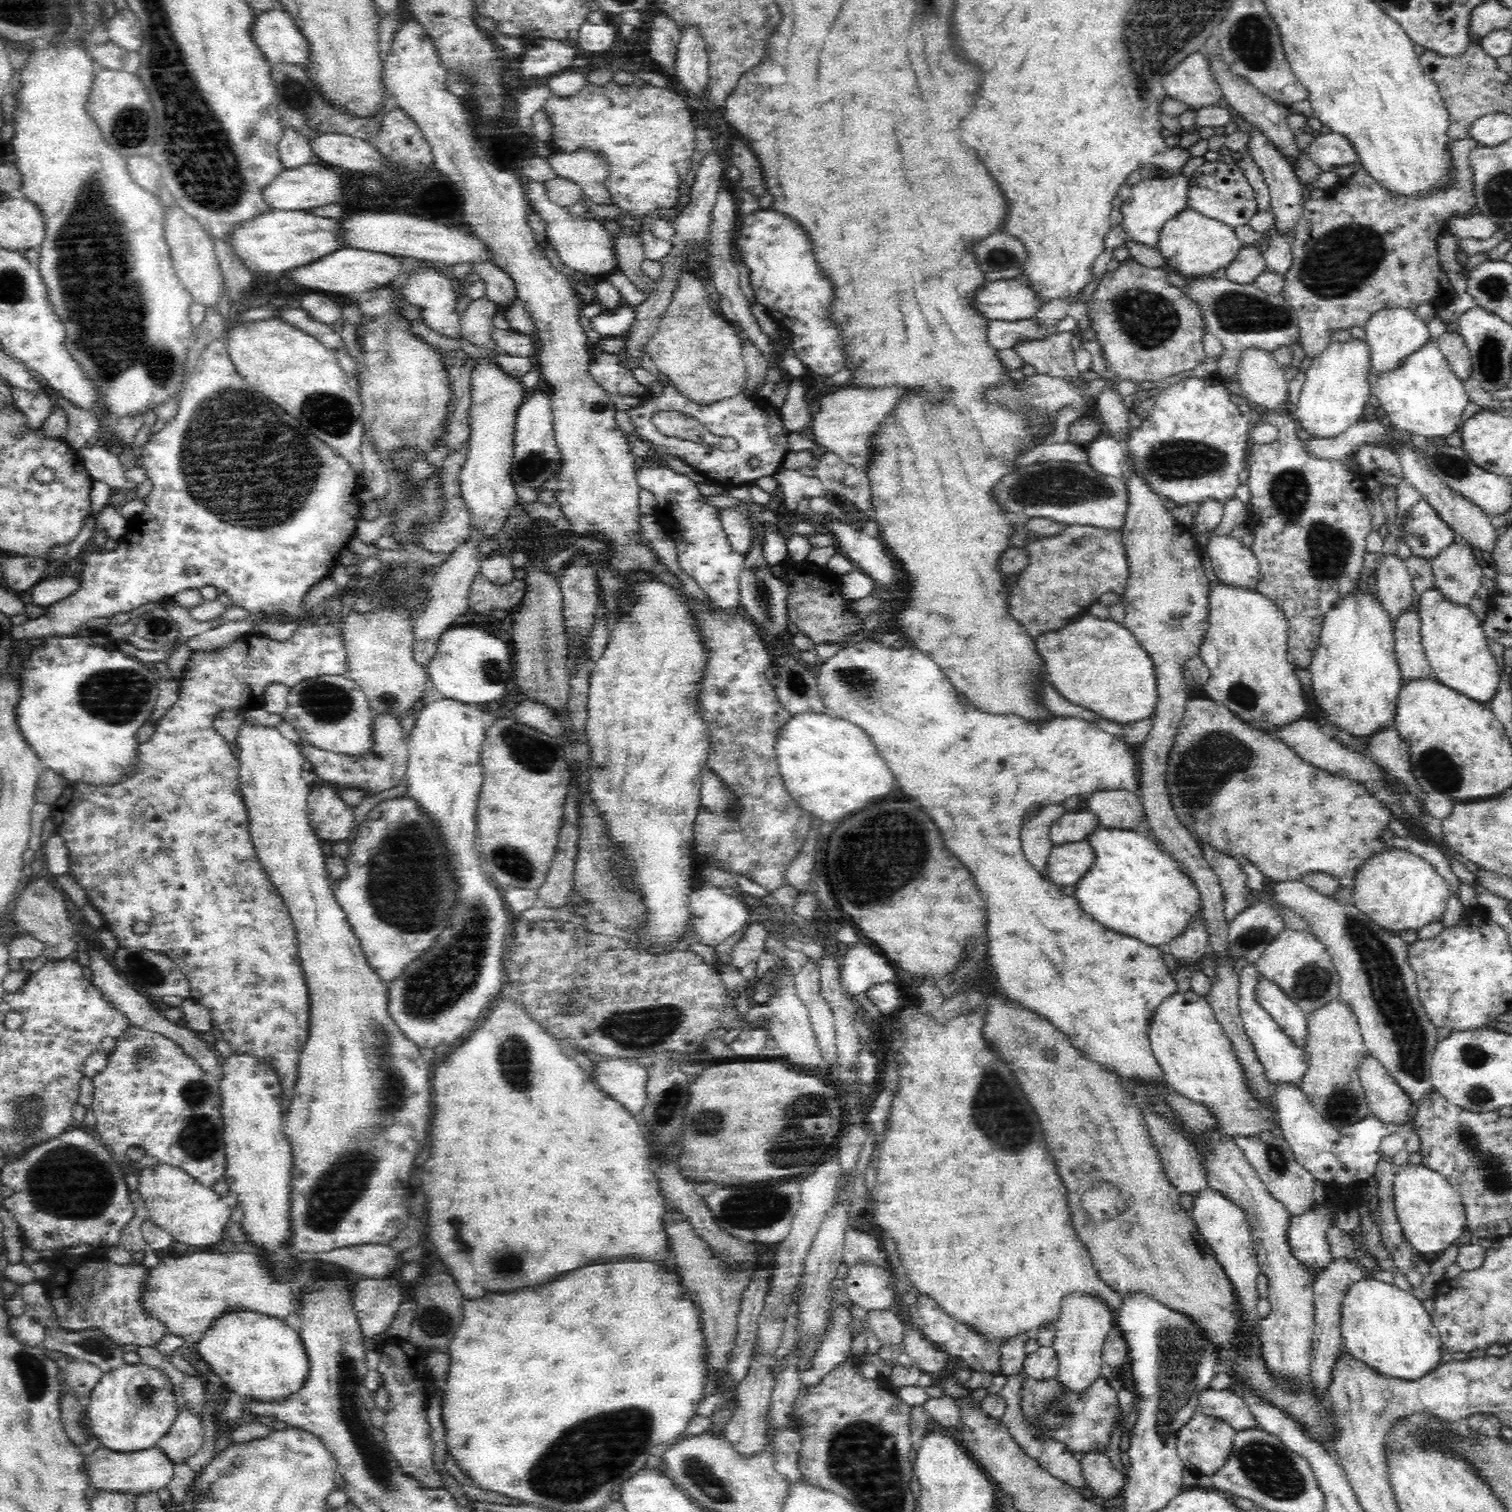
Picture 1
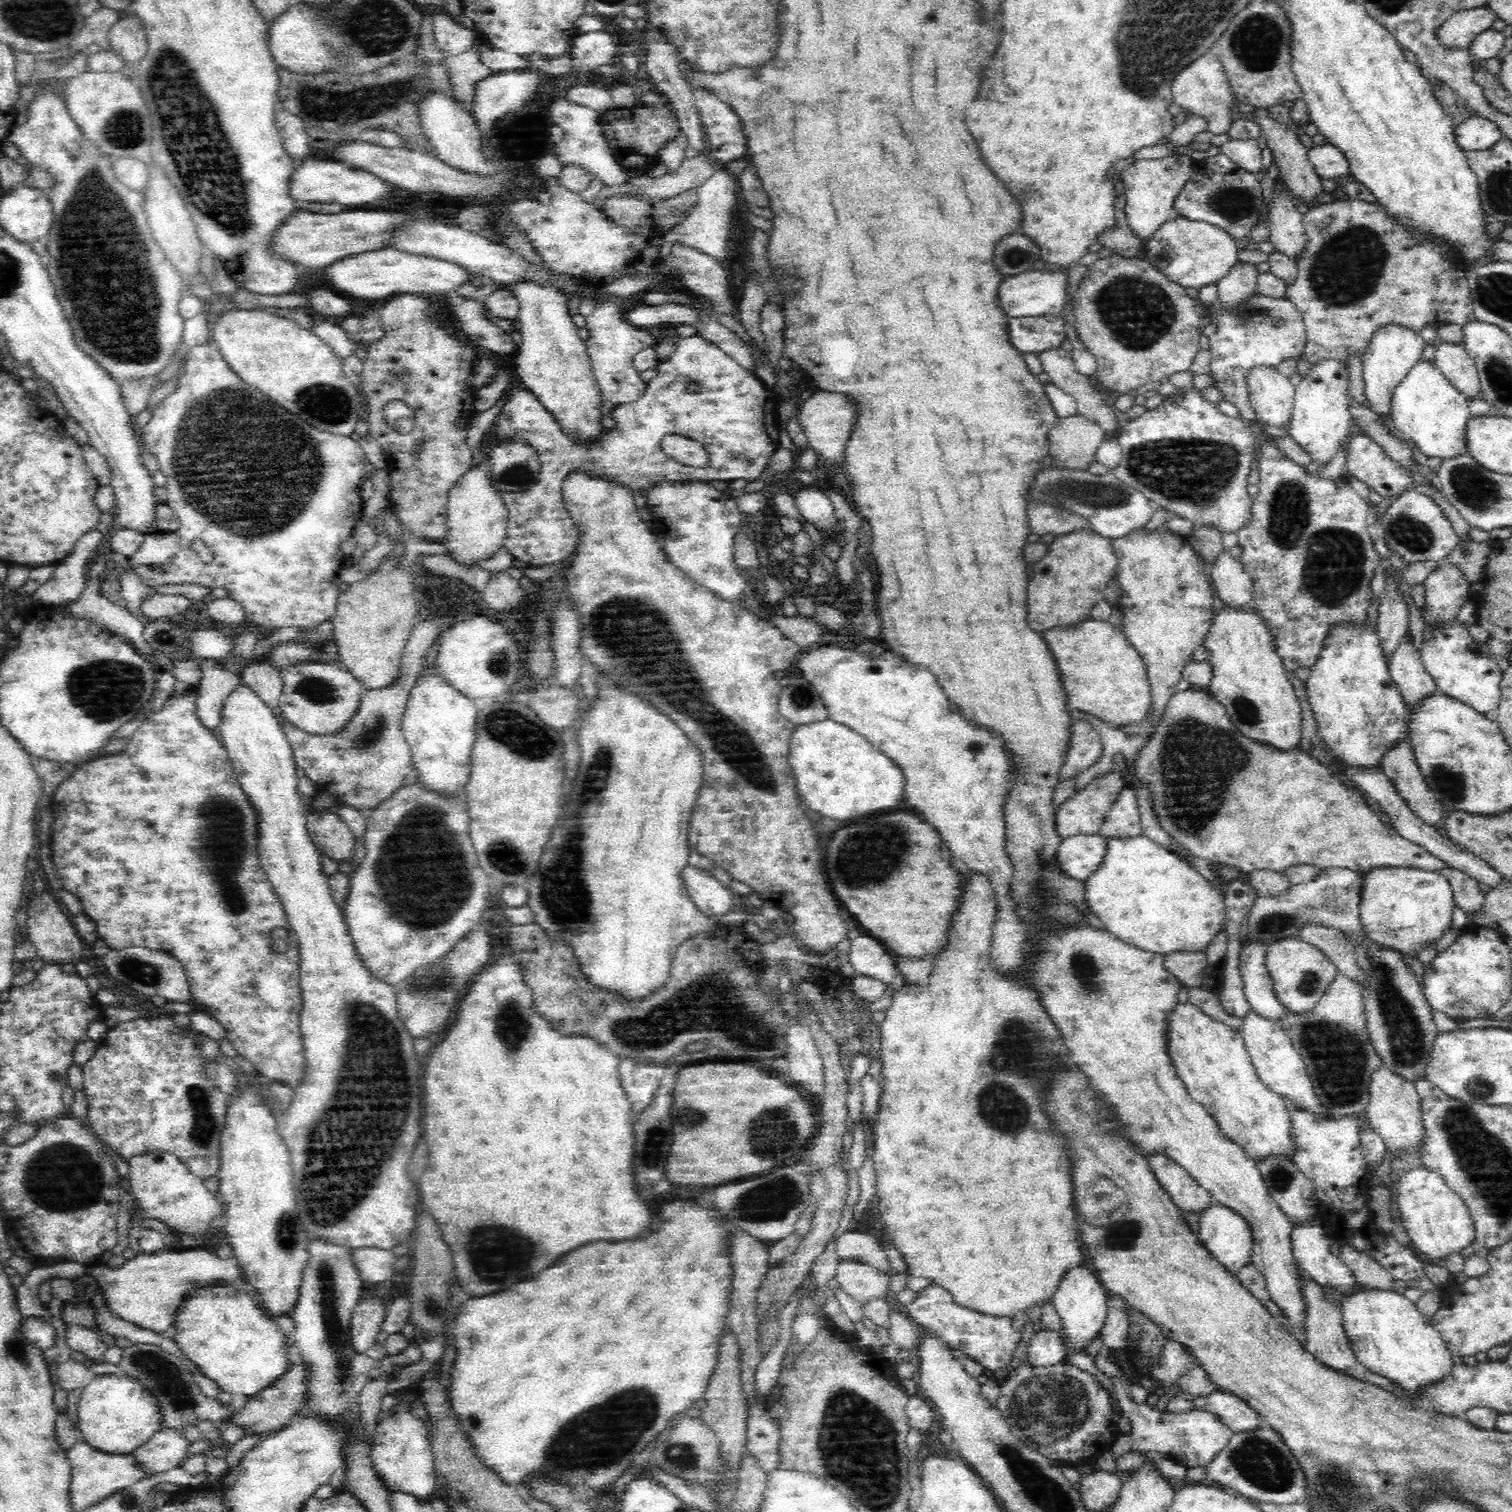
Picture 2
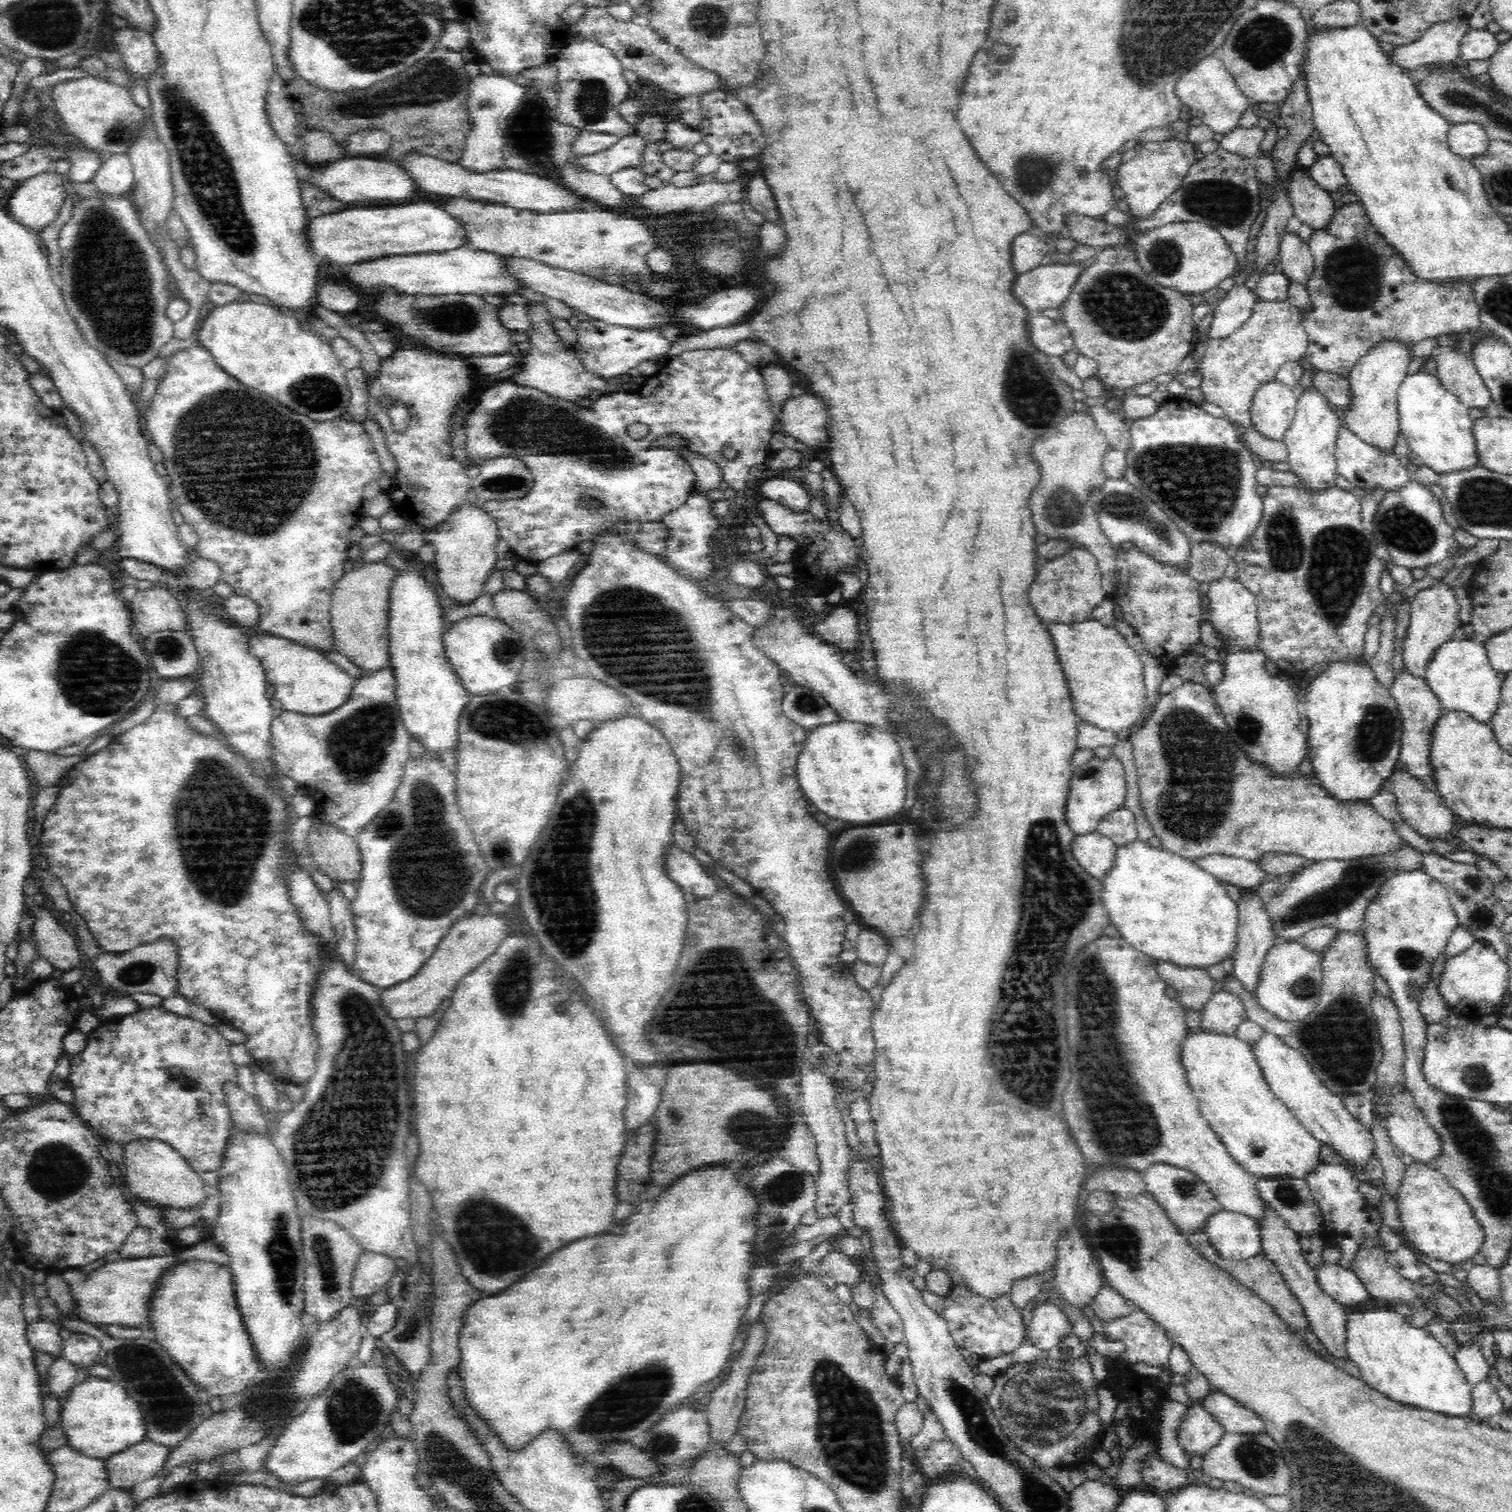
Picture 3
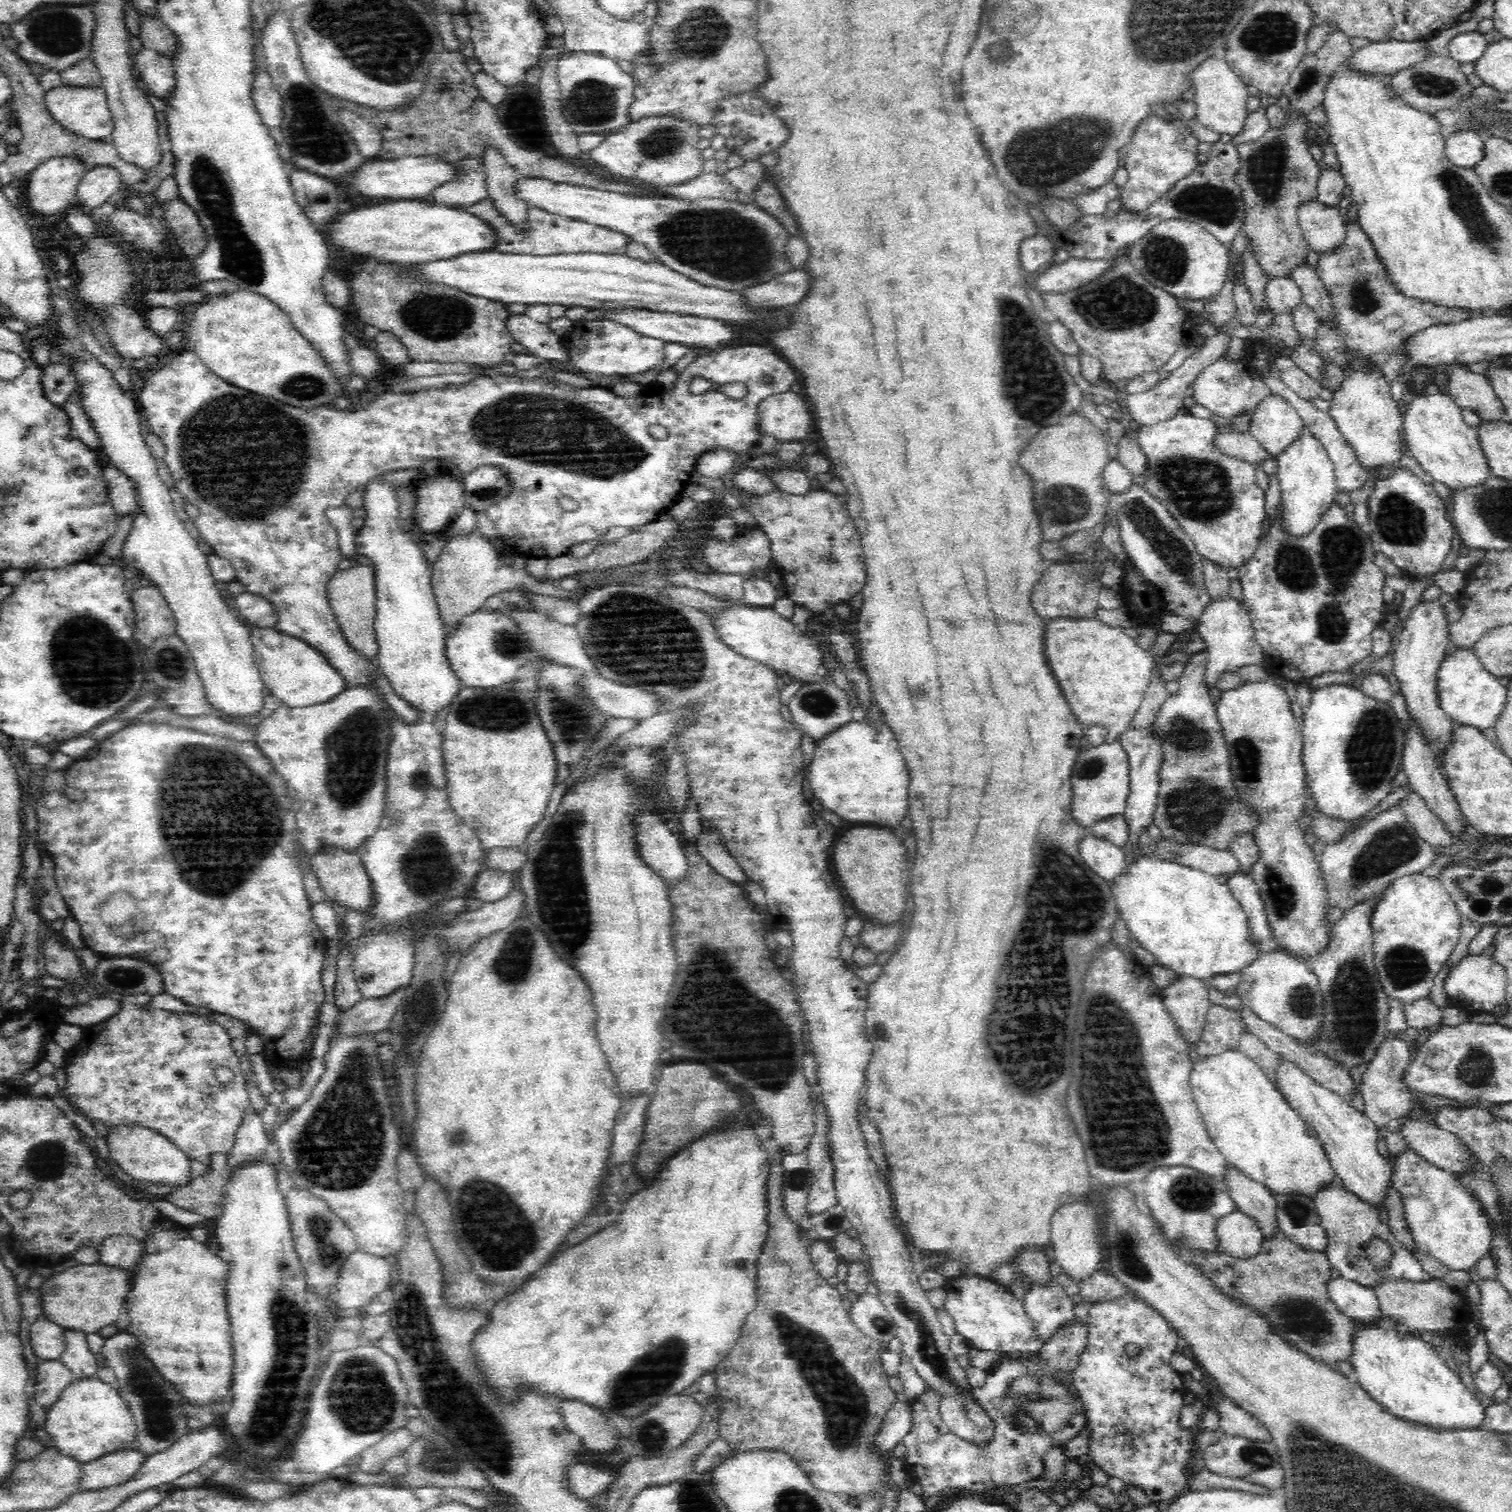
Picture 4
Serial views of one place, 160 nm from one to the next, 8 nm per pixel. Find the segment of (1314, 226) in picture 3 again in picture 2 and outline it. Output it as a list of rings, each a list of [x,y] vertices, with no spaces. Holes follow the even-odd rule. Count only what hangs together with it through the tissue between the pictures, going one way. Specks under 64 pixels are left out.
[[[1256,107],[1253,113],[1254,122],[1260,125],[1260,129],[1262,129],[1261,136],[1266,138],[1266,144],[1272,151],[1274,162],[1280,170],[1279,176],[1282,177],[1289,192],[1291,192],[1295,198],[1298,198],[1300,202],[1307,204],[1309,208],[1322,204],[1322,194],[1324,194],[1326,190],[1324,190],[1324,186],[1322,186],[1320,175],[1318,175],[1314,165],[1309,161],[1306,145],[1299,141],[1294,130],[1286,125],[1286,123],[1278,122],[1270,117],[1267,109]]]

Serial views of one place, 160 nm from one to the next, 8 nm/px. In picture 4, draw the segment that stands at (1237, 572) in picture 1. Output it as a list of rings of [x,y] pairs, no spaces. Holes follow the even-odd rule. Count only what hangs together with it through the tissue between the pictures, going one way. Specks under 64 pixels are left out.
[[[1230,597],[1224,600],[1213,600],[1212,604],[1204,610],[1199,618],[1198,632],[1206,644],[1208,651],[1208,664],[1205,670],[1205,688],[1212,690],[1218,687],[1218,680],[1222,674],[1234,674],[1244,668],[1255,664],[1270,671],[1270,664],[1264,662],[1266,654],[1255,640],[1255,632],[1251,618],[1246,612],[1243,603]]]

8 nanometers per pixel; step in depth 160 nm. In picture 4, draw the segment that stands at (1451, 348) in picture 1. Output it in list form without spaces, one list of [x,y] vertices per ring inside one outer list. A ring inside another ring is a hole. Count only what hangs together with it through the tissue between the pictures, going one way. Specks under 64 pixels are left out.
[[[1448,365],[1446,370],[1450,380],[1445,393],[1456,404],[1473,410],[1482,421],[1502,420],[1504,405],[1483,373],[1469,370],[1464,365]]]

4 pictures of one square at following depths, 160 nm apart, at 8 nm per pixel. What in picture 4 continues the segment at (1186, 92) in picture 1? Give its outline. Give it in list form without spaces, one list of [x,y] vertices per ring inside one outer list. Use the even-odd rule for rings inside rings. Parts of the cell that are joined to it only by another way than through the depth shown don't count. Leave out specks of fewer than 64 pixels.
[[[1214,56],[1207,58],[1190,74],[1195,90],[1194,102],[1197,106],[1196,120],[1215,132],[1221,134],[1242,134],[1244,124],[1250,114],[1248,111],[1249,95],[1247,84],[1231,69],[1226,60]]]

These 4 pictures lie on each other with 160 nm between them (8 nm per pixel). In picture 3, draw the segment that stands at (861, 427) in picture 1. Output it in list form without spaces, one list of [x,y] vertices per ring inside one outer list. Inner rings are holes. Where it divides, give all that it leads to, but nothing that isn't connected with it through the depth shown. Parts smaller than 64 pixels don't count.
[[[807,392],[784,401],[777,424],[785,436],[791,436],[802,444],[820,444],[827,436],[827,414],[822,402]]]

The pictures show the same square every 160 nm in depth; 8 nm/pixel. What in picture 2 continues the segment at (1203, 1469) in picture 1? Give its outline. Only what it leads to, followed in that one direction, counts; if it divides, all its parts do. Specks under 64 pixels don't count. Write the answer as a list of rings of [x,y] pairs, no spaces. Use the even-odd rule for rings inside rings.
[[[1104,1350],[1098,1352],[1095,1366],[1110,1376],[1118,1400],[1117,1403],[1124,1416],[1130,1420],[1132,1430],[1126,1436],[1119,1434],[1109,1452],[1118,1457],[1124,1456],[1124,1454],[1156,1450],[1156,1452],[1167,1454],[1168,1457],[1187,1468],[1207,1468],[1214,1455],[1229,1443],[1229,1438],[1233,1435],[1232,1430],[1224,1426],[1216,1415],[1196,1407],[1192,1410],[1186,1410],[1186,1412],[1170,1413],[1167,1411],[1163,1414],[1157,1408],[1150,1407],[1146,1402],[1137,1404],[1132,1401],[1129,1387],[1133,1381],[1128,1378],[1129,1374],[1120,1370],[1118,1364],[1110,1362],[1110,1355],[1106,1354]]]

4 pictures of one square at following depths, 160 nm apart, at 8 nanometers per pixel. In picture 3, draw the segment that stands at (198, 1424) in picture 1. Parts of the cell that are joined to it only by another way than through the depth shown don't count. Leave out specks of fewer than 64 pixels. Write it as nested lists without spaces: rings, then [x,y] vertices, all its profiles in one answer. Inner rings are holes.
[[[145,1438],[113,1454],[104,1461],[107,1486],[131,1489],[135,1484],[154,1478],[166,1462],[170,1450]]]

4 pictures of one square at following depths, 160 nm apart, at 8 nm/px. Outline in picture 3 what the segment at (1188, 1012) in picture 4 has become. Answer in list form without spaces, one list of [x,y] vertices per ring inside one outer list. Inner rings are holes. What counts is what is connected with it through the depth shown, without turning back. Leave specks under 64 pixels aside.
[[[1156,960],[1158,975],[1176,990],[1176,1001],[1183,1010],[1202,1014],[1214,994],[1214,981],[1207,970],[1184,968]]]

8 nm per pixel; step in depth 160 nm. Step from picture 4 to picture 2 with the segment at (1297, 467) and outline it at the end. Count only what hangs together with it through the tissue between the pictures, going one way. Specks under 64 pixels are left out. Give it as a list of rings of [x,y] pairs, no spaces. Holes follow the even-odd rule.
[[[1321,361],[1313,366],[1295,388],[1292,418],[1283,430],[1309,456],[1314,464],[1328,464],[1346,442],[1352,430],[1352,418],[1347,409],[1349,374],[1342,363]]]

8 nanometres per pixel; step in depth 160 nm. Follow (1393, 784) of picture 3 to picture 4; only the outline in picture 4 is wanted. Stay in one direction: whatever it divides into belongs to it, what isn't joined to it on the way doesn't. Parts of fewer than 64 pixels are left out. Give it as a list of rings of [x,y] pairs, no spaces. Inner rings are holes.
[[[1416,792],[1404,796],[1400,807],[1408,815],[1408,820],[1418,832],[1420,838],[1435,849],[1447,849],[1452,844],[1452,836],[1444,823],[1428,808],[1425,800]]]

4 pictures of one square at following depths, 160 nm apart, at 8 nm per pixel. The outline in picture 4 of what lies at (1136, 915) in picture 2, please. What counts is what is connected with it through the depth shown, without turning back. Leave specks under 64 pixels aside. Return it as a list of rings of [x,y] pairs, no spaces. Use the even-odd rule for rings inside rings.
[[[1140,854],[1114,878],[1111,889],[1119,918],[1126,922],[1130,937],[1136,937],[1143,948],[1152,952],[1158,963],[1180,975],[1209,984],[1216,974],[1240,973],[1260,958],[1260,945],[1251,936],[1246,911],[1234,898],[1228,885],[1220,884],[1214,875],[1160,860],[1154,854]]]

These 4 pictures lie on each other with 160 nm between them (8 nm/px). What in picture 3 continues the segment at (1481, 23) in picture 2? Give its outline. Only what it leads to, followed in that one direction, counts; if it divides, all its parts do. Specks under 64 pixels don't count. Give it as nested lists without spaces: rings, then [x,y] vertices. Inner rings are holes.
[[[1469,19],[1437,23],[1420,40],[1394,45],[1387,59],[1404,71],[1416,70],[1430,64],[1453,63],[1460,56],[1460,39],[1470,30]]]

